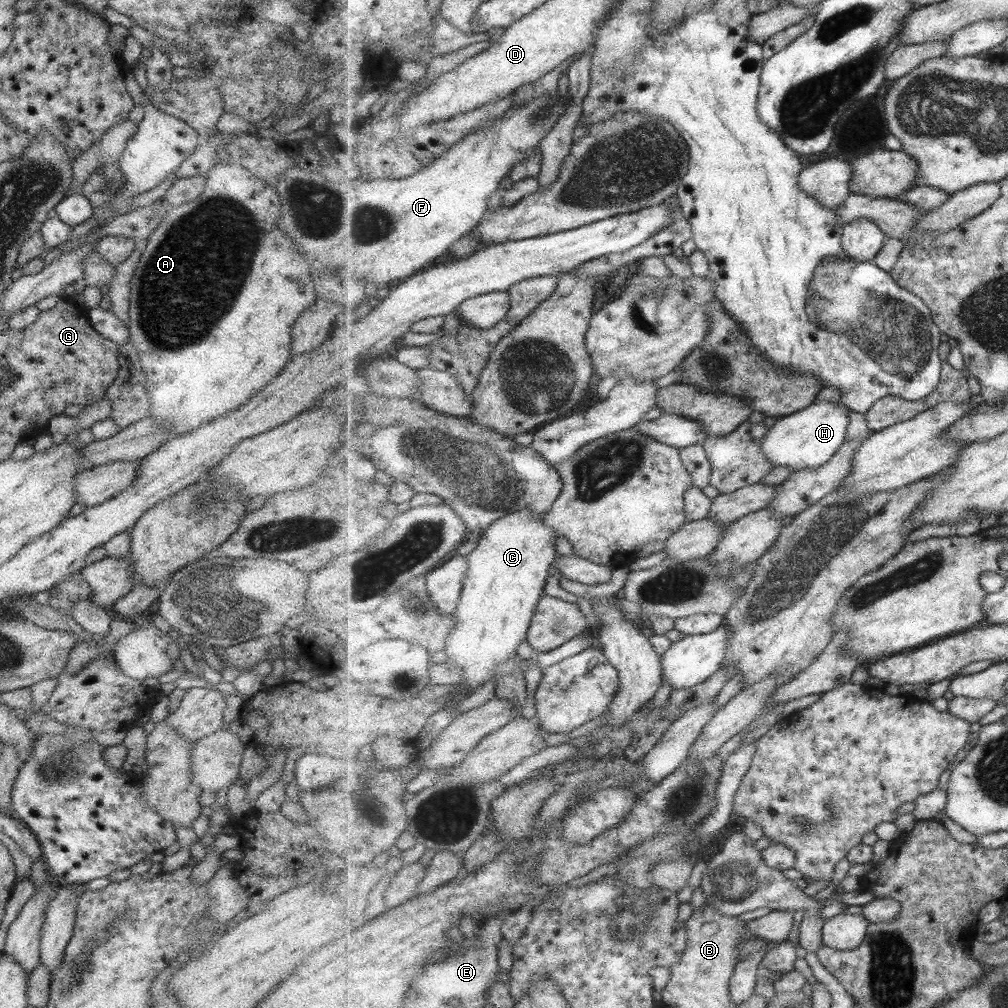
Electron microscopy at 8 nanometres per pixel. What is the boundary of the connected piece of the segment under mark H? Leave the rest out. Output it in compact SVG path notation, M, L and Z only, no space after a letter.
M818 401L811 408L798 412L793 416L782 417L770 428L770 433L764 441L764 456L770 458L780 466L788 466L791 470L802 471L805 469L818 469L838 454L838 451L847 443L849 427L852 424L852 410L843 404L833 404L831 401Z

